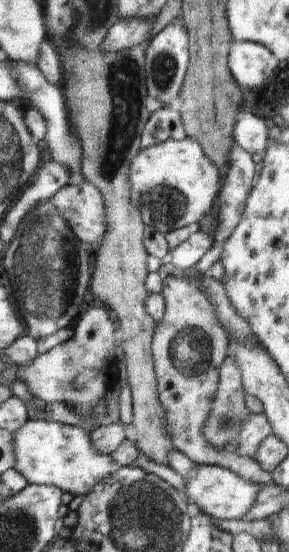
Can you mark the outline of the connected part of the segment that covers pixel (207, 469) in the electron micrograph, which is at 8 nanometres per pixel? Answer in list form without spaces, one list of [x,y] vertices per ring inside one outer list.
[[[198,466],[188,478],[185,478],[188,504],[194,503],[206,515],[220,520],[242,520],[254,506],[261,485],[244,480],[236,473],[219,466]]]

